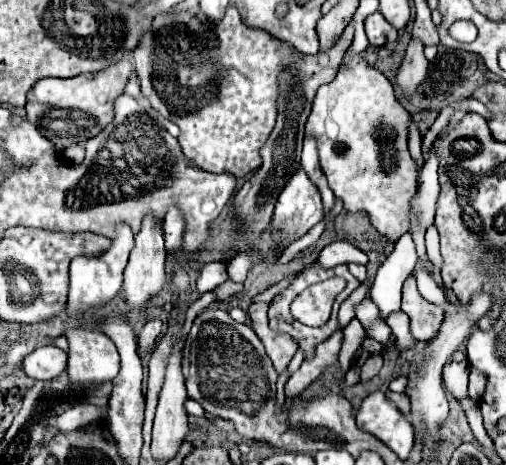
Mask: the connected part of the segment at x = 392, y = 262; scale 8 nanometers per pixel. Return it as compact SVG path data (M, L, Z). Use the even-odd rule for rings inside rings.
M405 233L395 243L393 251L387 255L383 265L379 267L375 281L369 289L371 301L379 307L379 319L385 321L391 313L399 311L401 307L401 287L405 279L411 275L417 263L415 243L411 233Z

